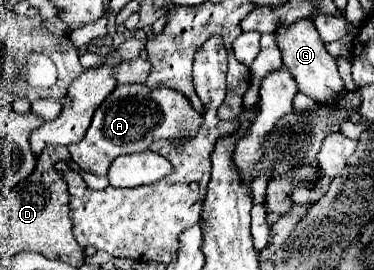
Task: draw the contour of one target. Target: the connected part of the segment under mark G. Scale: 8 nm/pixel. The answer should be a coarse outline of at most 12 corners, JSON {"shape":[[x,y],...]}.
{"shape":[[310,20],[278,24],[298,90],[332,104],[344,90],[336,58]]}

